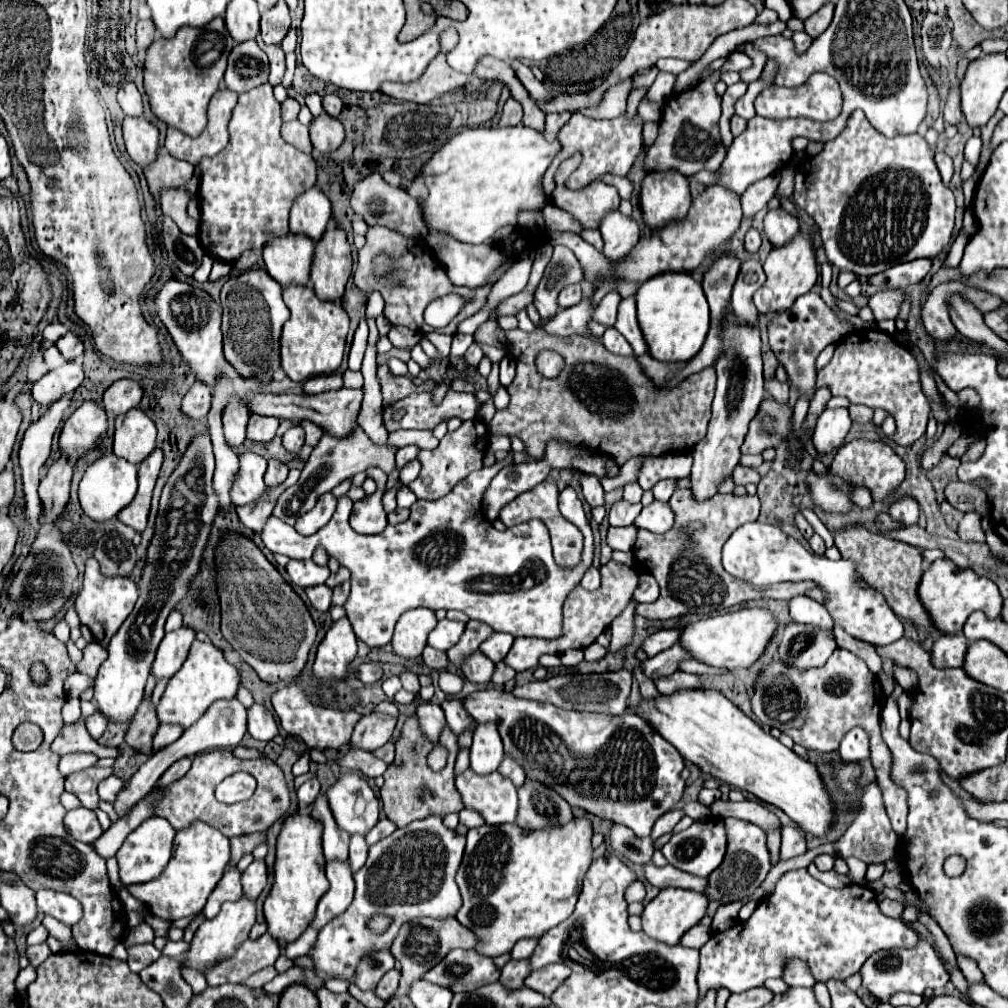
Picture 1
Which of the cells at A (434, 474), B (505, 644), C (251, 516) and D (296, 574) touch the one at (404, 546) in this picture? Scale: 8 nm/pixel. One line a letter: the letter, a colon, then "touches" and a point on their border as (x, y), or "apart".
A: touches (452, 487)
B: touches (505, 632)
C: touches (264, 523)
D: touches (300, 560)

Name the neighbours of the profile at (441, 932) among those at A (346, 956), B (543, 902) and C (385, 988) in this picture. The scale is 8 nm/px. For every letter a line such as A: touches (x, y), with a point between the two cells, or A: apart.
A: touches (418, 917)
B: touches (469, 929)
C: touches (399, 980)

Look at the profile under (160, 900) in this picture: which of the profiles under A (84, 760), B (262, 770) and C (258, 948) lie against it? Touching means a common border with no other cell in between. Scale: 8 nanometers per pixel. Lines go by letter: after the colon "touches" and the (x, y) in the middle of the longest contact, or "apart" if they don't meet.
A: apart
B: touches (206, 824)
C: apart

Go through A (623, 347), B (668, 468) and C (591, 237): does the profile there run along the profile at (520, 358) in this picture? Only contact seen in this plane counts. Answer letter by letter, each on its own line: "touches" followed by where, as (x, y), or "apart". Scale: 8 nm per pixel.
A: touches (613, 352)
B: touches (667, 453)
C: apart

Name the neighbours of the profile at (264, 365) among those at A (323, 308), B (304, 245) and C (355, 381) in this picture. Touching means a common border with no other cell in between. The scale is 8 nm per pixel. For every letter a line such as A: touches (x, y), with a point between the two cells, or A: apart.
A: touches (282, 325)
B: touches (271, 276)
C: apart

